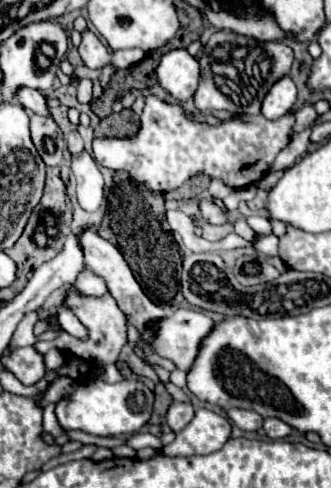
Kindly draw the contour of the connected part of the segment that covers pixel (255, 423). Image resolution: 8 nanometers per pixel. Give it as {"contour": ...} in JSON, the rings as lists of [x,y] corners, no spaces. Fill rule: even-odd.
{"contour":[[[233,408],[227,412],[227,416],[235,422],[235,426],[239,426],[243,432],[257,432],[263,426],[263,418],[257,412],[251,410],[241,410],[241,408]]]}

